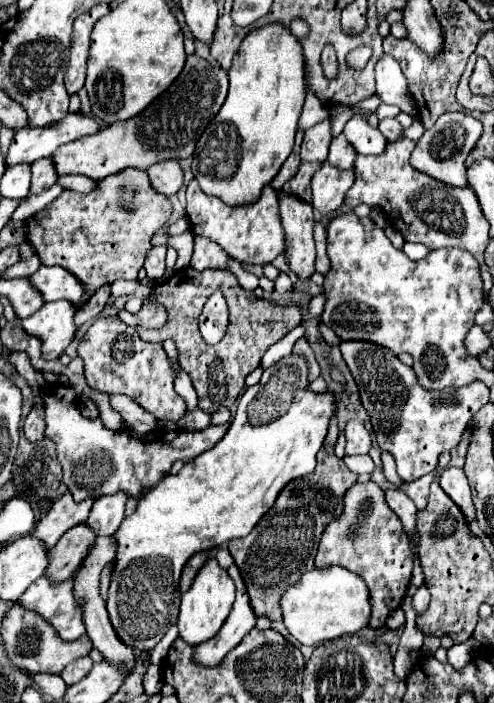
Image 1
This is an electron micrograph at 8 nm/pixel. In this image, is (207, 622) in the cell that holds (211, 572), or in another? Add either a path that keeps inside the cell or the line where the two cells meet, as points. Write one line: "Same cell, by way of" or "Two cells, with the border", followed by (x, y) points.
Same cell, by way of (202, 601)

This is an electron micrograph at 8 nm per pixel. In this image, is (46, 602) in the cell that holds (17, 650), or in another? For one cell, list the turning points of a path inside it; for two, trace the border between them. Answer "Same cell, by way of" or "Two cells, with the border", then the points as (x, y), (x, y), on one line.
Two cells, with the border (17, 602), (20, 607), (35, 611), (38, 615), (41, 615), (41, 618), (53, 627), (53, 630), (60, 639), (69, 642)

